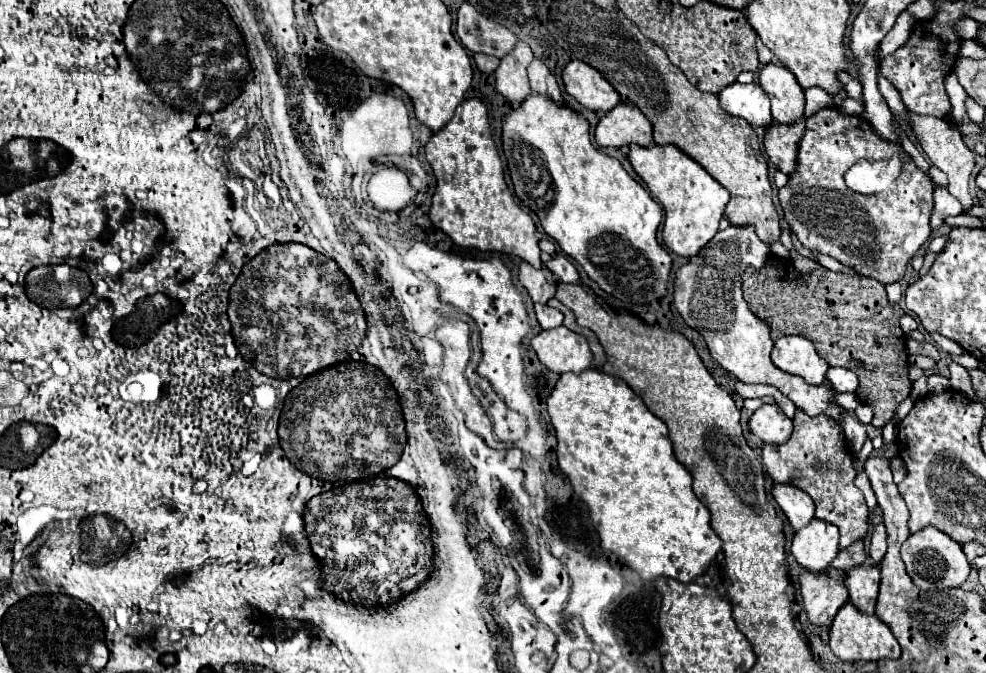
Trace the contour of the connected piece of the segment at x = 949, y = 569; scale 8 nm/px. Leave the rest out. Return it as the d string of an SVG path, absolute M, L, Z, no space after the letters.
M931 526L911 534L903 546L901 546L901 558L905 562L907 574L911 580L921 588L921 590L945 590L945 588L955 588L961 586L967 576L969 576L969 560L963 554L963 548L943 534L941 530L935 530Z

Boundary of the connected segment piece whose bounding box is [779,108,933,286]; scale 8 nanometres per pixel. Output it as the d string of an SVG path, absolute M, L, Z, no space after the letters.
M823 108L815 116L807 120L805 136L799 144L799 164L797 172L791 174L787 186L779 190L779 204L783 208L785 220L791 228L791 232L799 238L799 242L815 252L827 254L835 260L839 260L845 266L851 266L855 272L867 278L875 278L883 286L899 282L905 274L905 268L913 254L927 242L931 234L929 218L933 210L933 186L931 180L913 164L909 162L903 170L903 174L891 184L887 194L869 194L863 196L859 192L853 192L845 186L845 172L859 160L883 160L897 152L897 146L891 142L885 142L879 138L869 122L861 116L843 116L837 108Z

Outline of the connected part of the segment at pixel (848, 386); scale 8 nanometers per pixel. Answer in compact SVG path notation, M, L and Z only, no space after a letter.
M829 368L827 382L835 392L855 392L857 390L857 376L847 368Z

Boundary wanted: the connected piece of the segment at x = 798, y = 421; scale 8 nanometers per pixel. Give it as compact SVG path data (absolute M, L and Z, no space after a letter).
M797 410L793 426L793 434L785 444L763 446L763 462L767 466L767 472L775 482L793 484L807 492L815 502L815 516L835 524L841 534L839 548L847 548L867 534L869 510L865 506L861 490L857 490L853 484L855 470L843 430L839 430L839 426L825 416L811 418L801 410Z

